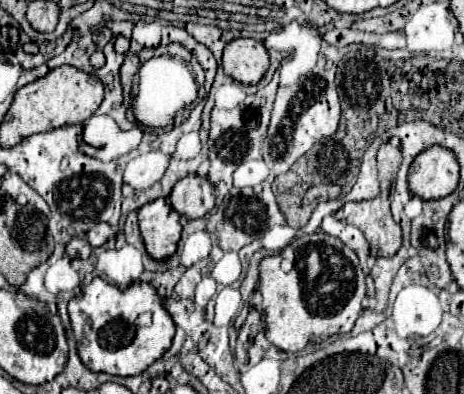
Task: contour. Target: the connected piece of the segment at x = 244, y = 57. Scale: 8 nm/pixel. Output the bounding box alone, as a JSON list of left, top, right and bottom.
[222,39,268,85]

